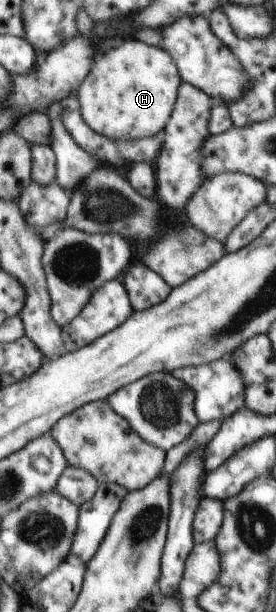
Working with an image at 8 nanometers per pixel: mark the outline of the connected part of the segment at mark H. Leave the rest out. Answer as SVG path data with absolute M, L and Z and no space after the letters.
M128 37L109 53L95 57L76 97L83 121L94 132L113 140L150 138L161 135L168 124L182 83L165 50Z

